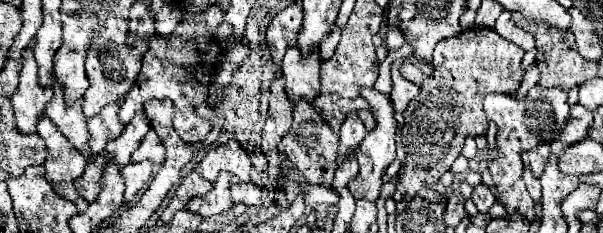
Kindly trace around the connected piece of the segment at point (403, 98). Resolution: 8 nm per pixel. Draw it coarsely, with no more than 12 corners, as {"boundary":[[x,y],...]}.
{"boundary":[[392,64],[392,106],[404,112],[420,88],[400,74],[400,64]]}

